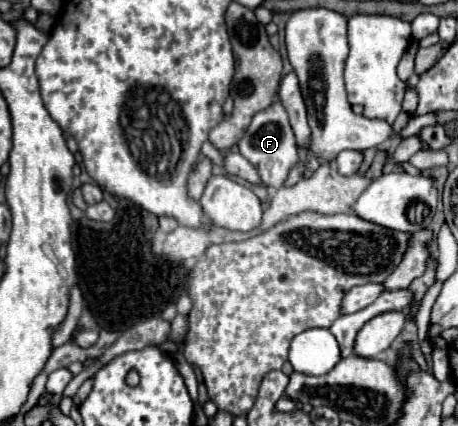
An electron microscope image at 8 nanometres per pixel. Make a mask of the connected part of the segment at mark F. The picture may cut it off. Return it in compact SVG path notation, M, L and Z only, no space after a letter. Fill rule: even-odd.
M275 101L273 105L269 105L267 109L259 111L253 117L247 133L239 141L239 153L257 167L257 171L261 173L261 179L267 187L279 189L283 185L289 169L299 161L299 153L297 153L297 143L295 143L291 125L289 125L287 111L279 101Z

